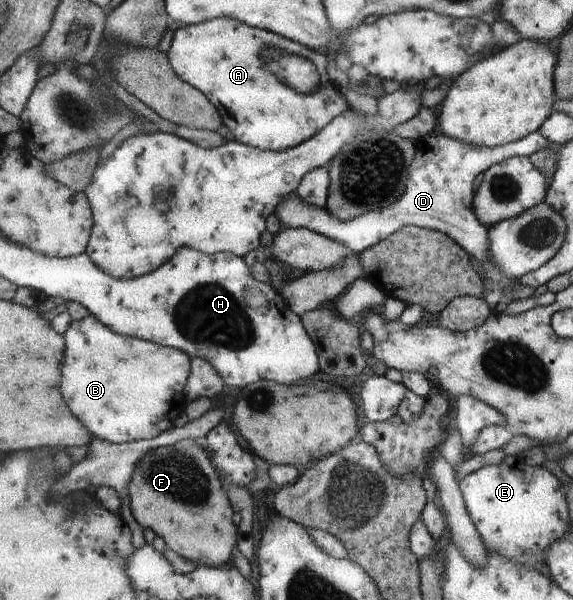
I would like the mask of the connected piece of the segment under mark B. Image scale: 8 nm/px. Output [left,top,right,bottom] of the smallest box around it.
[63,315,193,445]

